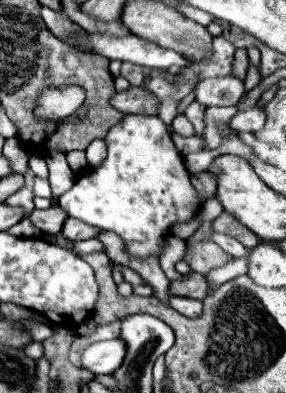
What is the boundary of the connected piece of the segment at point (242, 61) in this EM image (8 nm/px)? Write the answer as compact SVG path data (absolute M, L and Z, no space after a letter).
M238 48L234 54L234 76L240 76L240 80L244 80L248 70L248 52L246 48Z

